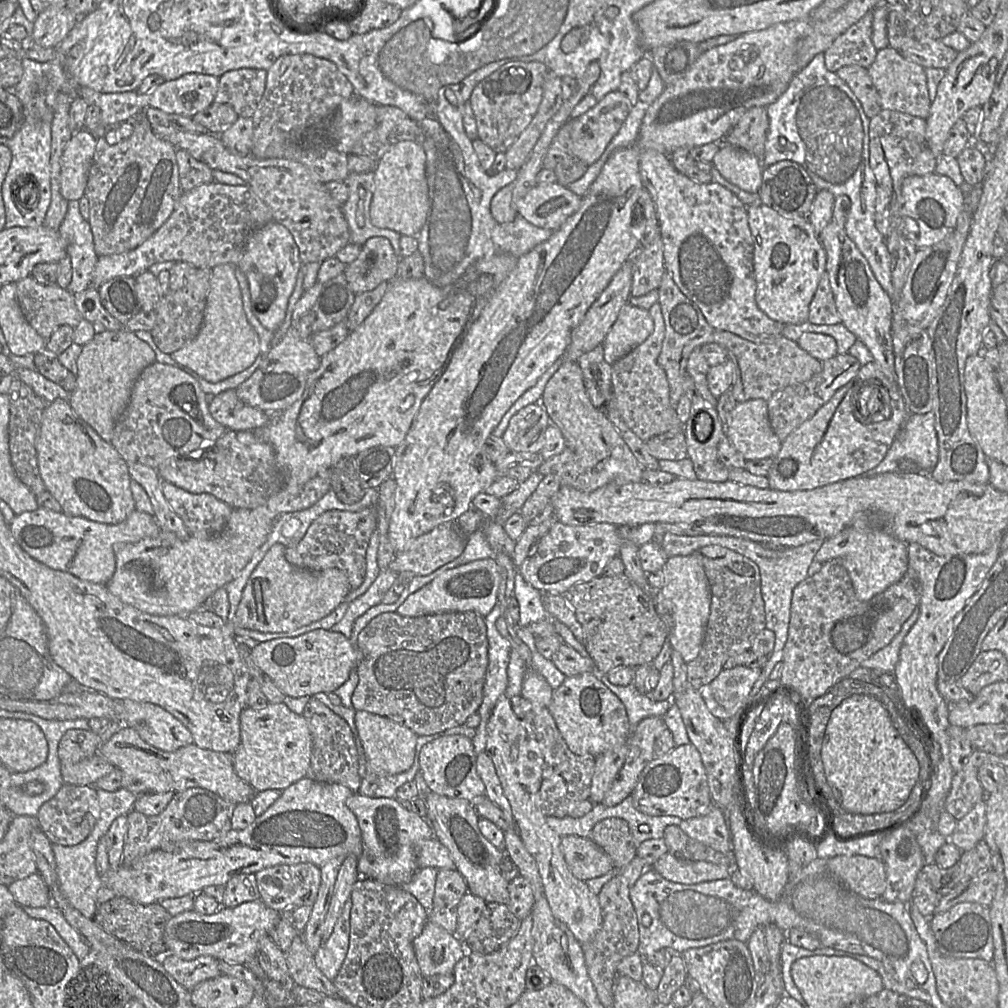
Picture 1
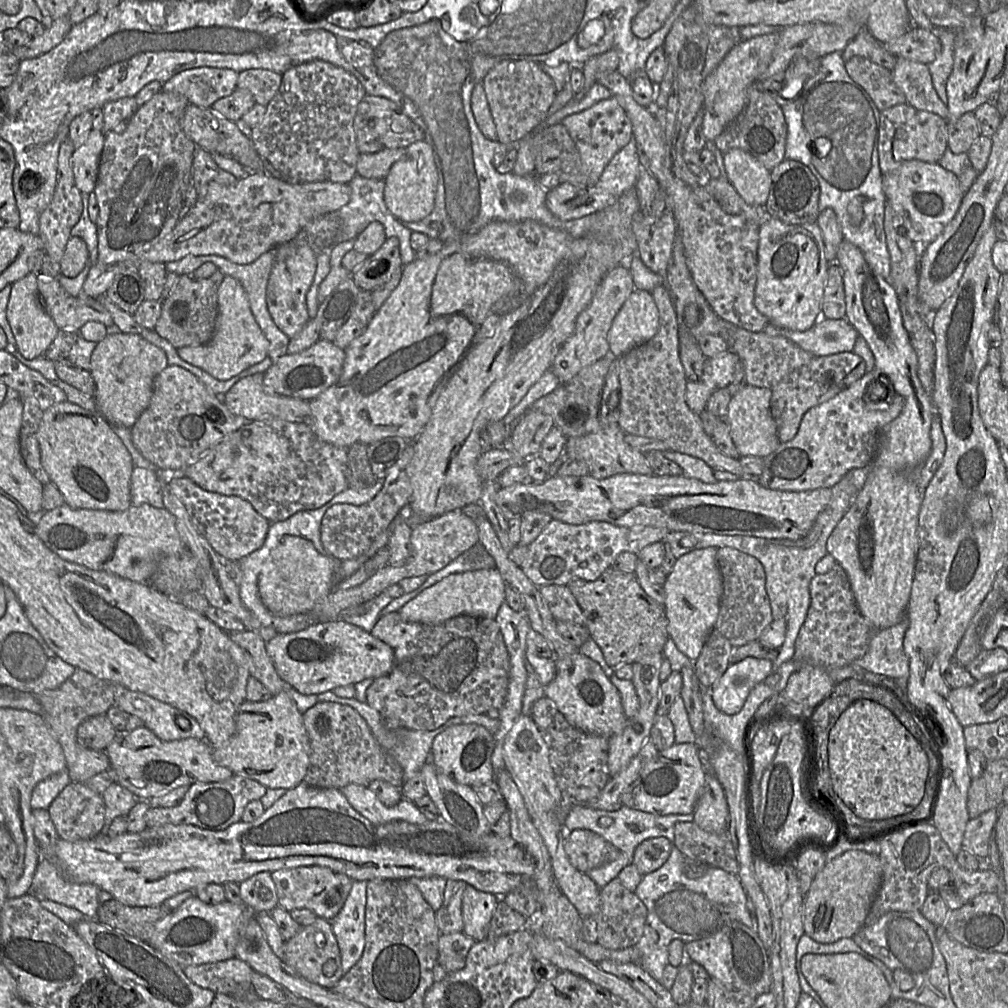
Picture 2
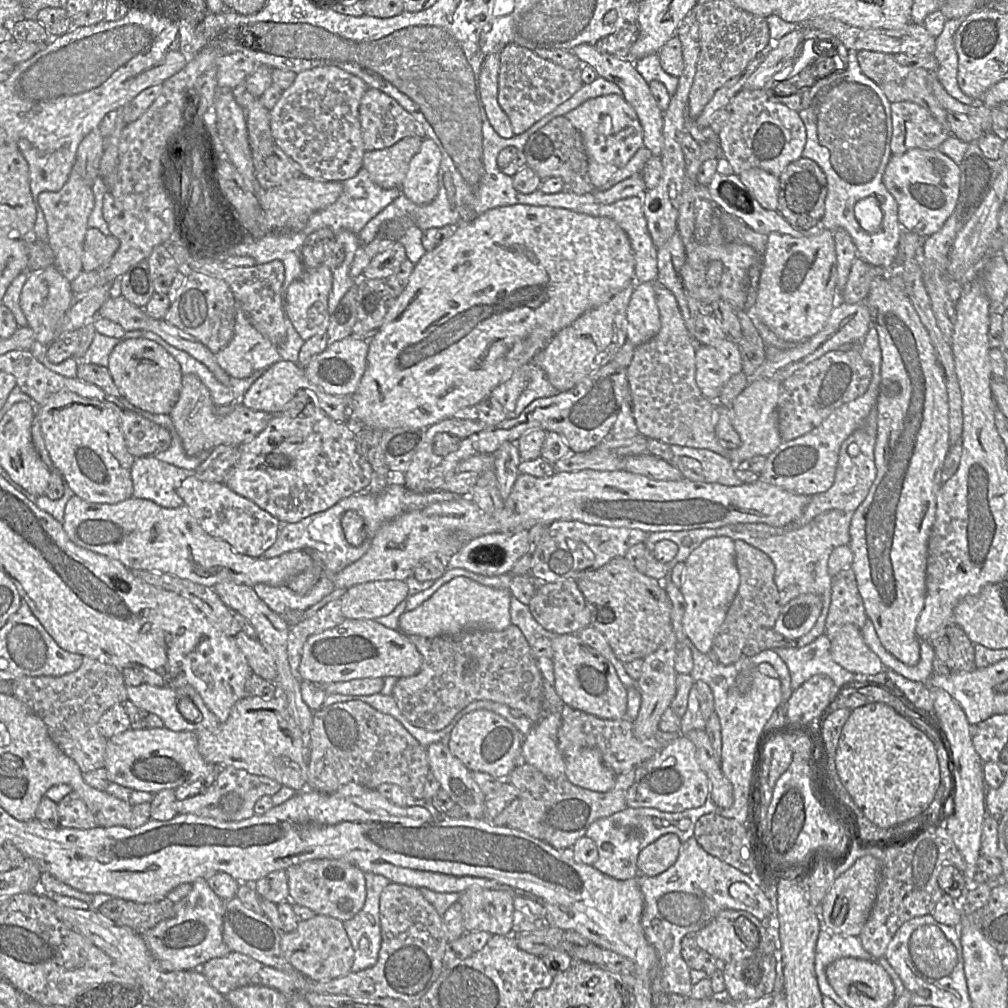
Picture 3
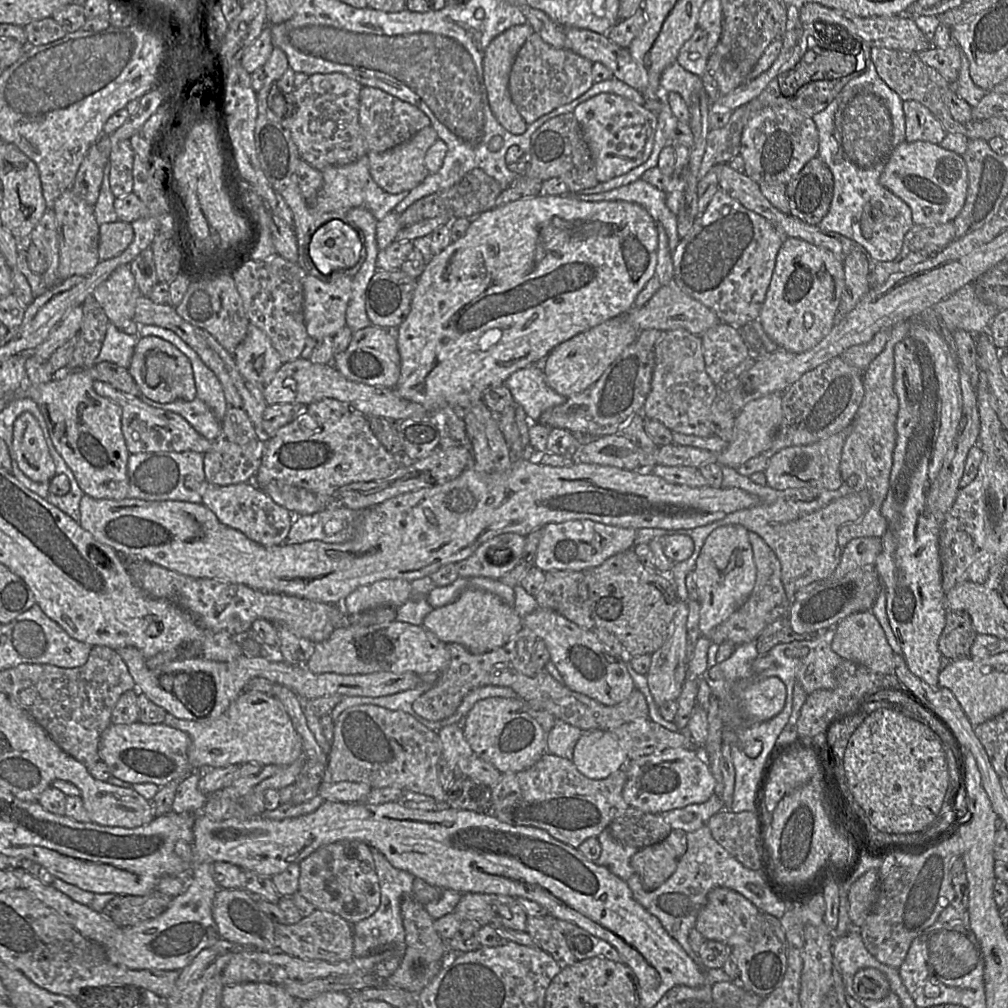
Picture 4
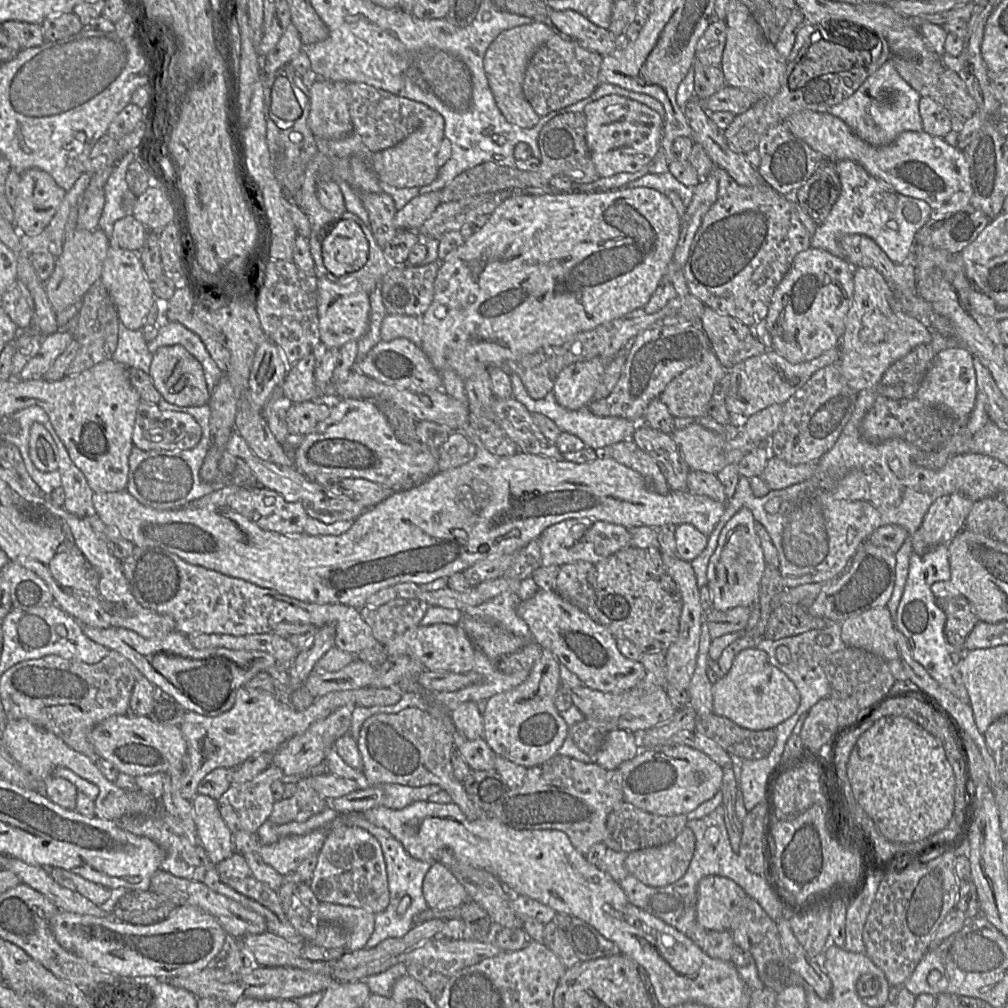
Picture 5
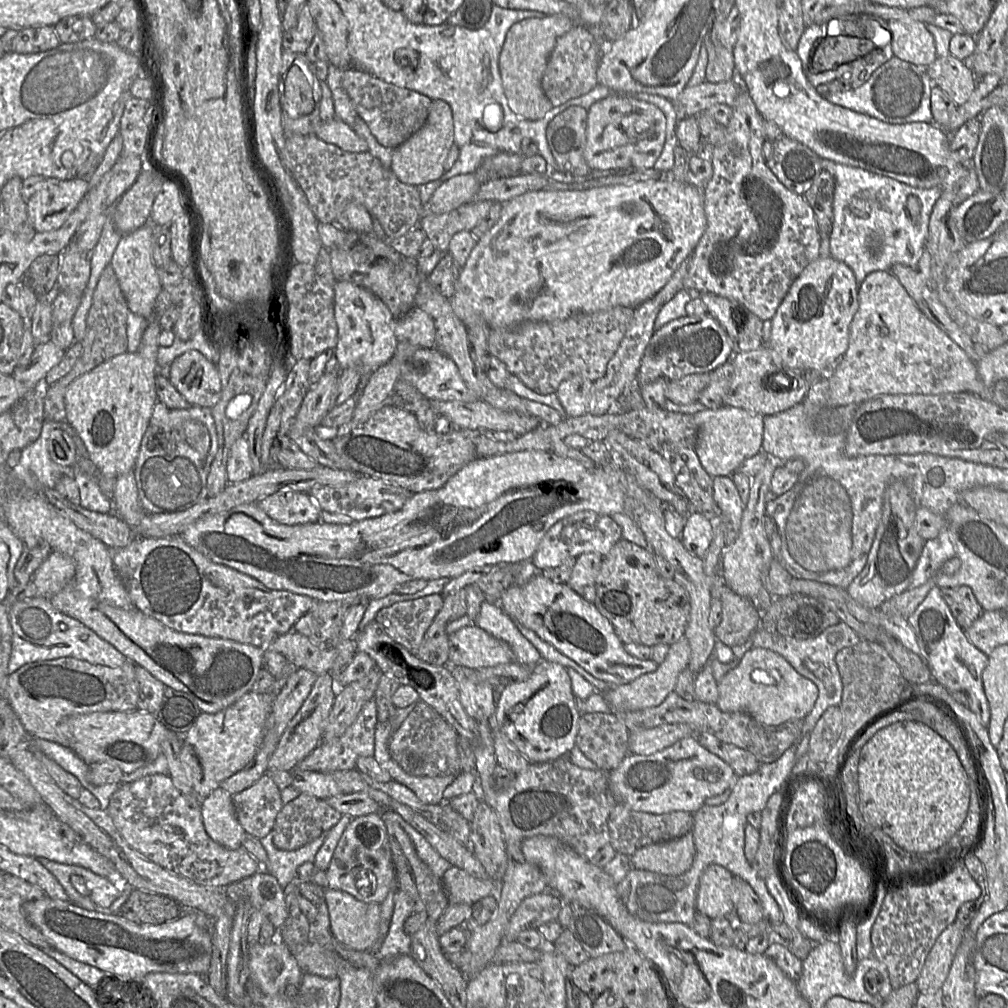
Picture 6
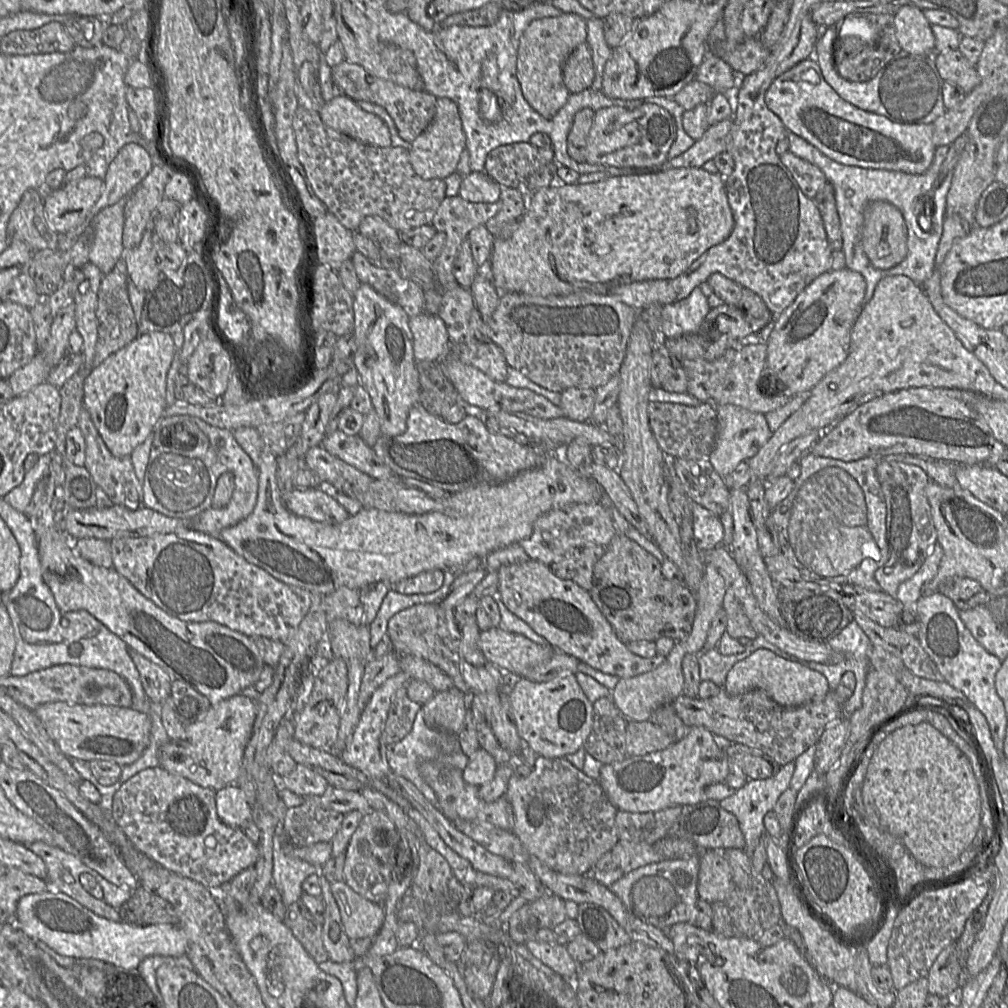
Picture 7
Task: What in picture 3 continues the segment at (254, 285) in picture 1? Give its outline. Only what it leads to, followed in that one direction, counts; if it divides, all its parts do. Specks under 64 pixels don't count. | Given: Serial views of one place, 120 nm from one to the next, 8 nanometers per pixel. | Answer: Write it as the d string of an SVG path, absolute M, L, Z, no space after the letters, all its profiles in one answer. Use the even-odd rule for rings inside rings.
M320 265L312 269L304 269L302 273L286 287L284 293L285 314L303 340L306 341L314 335L326 333L331 315L331 311L328 307L328 299L332 285L332 270L327 266Z

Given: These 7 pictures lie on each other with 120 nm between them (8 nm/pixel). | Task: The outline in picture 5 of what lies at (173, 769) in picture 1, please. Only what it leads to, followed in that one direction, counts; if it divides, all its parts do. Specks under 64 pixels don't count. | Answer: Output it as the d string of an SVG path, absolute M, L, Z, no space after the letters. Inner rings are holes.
M146 716L108 717L92 728L89 739L98 759L111 762L120 773L132 777L172 772L174 766L179 769L187 752L187 742L179 727L157 724Z

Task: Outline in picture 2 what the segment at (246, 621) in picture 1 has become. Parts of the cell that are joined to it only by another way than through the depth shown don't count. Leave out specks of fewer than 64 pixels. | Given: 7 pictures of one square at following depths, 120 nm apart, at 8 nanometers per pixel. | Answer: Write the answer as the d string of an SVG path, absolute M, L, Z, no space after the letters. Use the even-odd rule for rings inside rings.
M284 536L265 560L258 576L259 597L276 617L311 614L338 587L341 561L321 555L314 545L300 537Z

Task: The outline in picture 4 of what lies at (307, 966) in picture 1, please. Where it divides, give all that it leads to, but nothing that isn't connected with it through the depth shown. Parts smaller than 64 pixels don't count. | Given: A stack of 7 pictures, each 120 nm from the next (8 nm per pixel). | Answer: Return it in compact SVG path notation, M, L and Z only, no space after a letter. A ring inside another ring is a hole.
M315 909L314 912L294 925L275 923L274 937L276 947L282 953L304 960L324 960L336 963L349 960L354 957L354 940L352 925L337 914Z

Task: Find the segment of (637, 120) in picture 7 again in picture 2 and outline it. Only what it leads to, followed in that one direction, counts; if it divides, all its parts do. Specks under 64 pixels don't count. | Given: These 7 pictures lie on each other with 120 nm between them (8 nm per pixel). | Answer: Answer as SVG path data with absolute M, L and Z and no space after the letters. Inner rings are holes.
M614 96L567 116L561 122L574 140L585 167L588 186L595 186L612 158L633 139L633 127L625 109Z

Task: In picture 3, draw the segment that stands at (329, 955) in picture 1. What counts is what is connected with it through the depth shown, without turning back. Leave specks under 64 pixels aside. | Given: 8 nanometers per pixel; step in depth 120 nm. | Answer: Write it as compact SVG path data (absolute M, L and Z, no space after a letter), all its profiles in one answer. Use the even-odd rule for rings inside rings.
M365 873L366 900L360 912L343 922L344 928L355 950L351 972L374 966L381 947L379 901L383 889L391 881L379 874Z

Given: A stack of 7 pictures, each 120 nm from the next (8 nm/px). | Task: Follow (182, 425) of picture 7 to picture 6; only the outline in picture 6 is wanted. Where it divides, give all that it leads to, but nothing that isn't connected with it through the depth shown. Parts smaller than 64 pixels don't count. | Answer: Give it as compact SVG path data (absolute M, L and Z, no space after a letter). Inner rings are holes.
M190 406L170 409L170 418L180 423L199 421L206 429L200 441L191 443L182 429L162 430L148 426L144 433L133 473L141 507L150 514L168 514L186 510L208 498L207 477L218 450L217 433L211 408Z

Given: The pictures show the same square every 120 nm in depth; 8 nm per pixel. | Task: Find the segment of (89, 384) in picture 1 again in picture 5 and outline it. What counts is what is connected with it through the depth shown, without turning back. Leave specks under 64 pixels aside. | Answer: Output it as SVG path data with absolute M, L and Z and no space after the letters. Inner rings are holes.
M182 346L159 347L152 354L148 374L163 400L170 404L198 407L208 404L210 400L211 392L207 387L201 364Z

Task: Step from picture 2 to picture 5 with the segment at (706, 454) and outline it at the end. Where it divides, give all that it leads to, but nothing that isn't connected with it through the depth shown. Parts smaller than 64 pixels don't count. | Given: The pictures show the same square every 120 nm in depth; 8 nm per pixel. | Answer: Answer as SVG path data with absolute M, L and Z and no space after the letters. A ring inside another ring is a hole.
M709 349L697 364L675 377L659 399L674 418L705 416L715 385L725 373L726 369Z

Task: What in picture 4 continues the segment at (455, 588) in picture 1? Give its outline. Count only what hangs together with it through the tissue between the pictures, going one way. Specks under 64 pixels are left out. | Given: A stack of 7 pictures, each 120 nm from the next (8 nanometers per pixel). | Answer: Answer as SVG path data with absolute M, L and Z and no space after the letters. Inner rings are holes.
M466 589L454 602L433 609L422 626L445 644L460 644L472 654L483 654L505 645L523 628L522 618L513 606L480 589Z

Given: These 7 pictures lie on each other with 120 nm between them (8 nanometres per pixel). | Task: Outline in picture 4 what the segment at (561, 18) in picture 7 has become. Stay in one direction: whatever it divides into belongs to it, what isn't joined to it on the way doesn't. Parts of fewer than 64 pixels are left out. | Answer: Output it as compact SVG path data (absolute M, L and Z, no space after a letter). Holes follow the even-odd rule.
M529 23L515 25L495 37L485 50L483 58L484 86L487 93L489 106L498 122L510 133L523 134L528 124L519 113L509 91L509 78L515 58L526 42L534 33Z

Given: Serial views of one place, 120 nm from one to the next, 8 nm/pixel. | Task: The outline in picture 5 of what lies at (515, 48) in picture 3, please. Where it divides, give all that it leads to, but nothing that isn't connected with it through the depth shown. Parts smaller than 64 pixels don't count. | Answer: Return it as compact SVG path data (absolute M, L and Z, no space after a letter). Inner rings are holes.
M555 33L530 59L523 80L523 92L535 112L544 117L589 97L599 82L603 56Z

